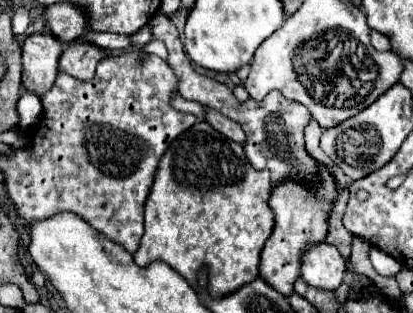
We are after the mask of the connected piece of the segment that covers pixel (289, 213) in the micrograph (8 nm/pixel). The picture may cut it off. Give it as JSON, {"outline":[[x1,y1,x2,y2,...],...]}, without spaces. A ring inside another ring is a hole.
{"outline":[[321,169,319,183,313,187,305,187,299,181,287,181,283,185,275,185,269,205,275,213,275,229,267,239,267,245,261,253,259,277,271,285,281,295,289,297,293,293,295,281,301,277,301,255,311,245,325,241,327,235,327,209,331,209,331,175]]}

